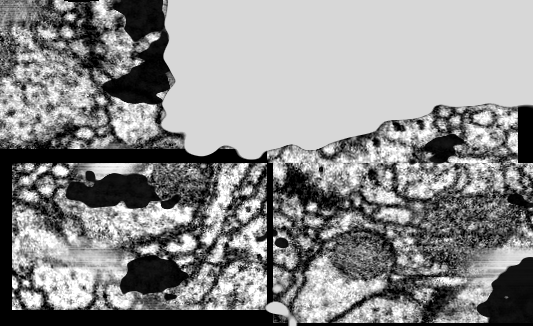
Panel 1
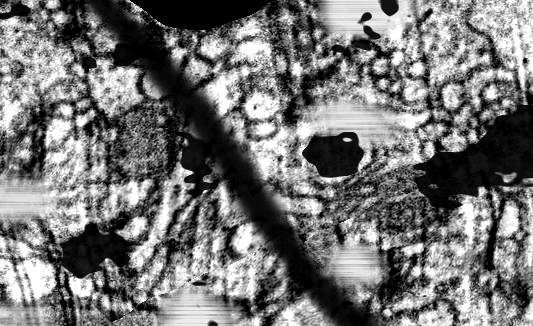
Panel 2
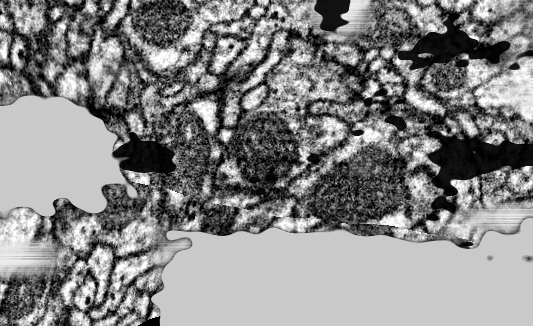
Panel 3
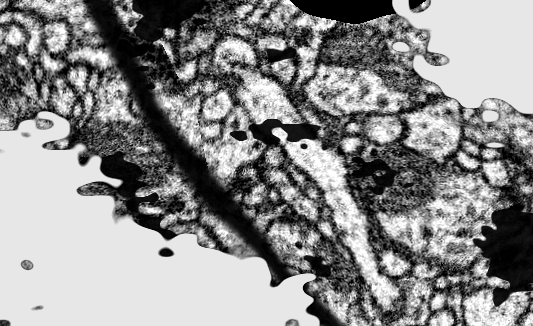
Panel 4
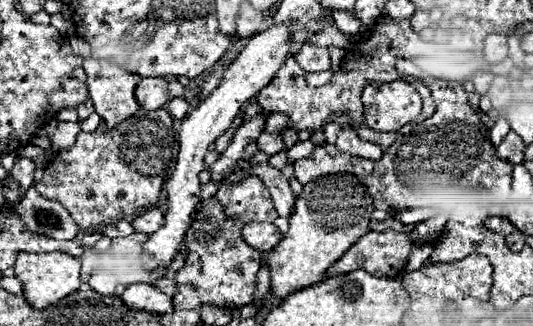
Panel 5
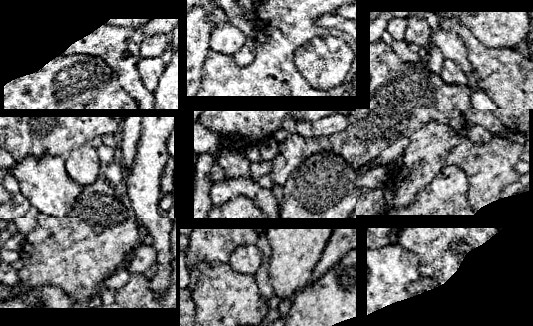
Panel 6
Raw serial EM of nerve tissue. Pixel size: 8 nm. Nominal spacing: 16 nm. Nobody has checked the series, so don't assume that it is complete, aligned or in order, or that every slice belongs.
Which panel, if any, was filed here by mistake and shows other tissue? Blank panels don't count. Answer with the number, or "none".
3

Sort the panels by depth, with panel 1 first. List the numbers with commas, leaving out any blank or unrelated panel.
1, 6, 2, 4, 5

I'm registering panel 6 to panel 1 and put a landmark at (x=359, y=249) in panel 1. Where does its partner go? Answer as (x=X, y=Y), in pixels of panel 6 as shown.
(x=317, y=175)

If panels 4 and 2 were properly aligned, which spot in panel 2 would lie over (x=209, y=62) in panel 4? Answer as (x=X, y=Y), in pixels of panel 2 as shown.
(x=276, y=63)

